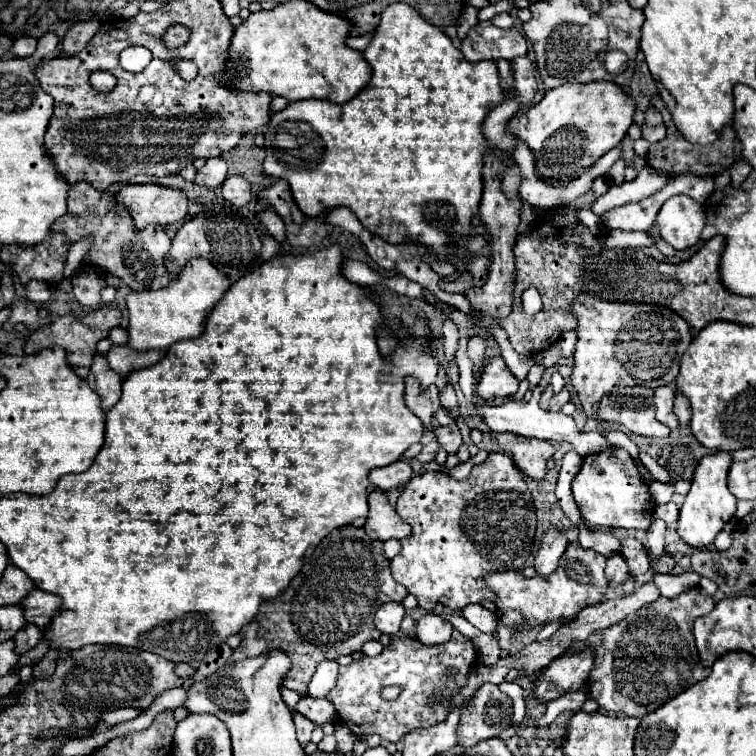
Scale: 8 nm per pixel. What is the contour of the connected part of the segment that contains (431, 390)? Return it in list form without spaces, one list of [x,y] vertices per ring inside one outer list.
[[[406,377],[405,383],[405,403],[408,409],[421,419],[425,427],[429,427],[432,422],[432,413],[440,407],[438,401],[438,387],[430,385],[426,389],[420,387],[420,381],[414,377]]]

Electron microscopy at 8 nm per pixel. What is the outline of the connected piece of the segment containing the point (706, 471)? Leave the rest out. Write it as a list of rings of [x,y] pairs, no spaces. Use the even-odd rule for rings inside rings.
[[[718,451],[716,455],[708,455],[698,463],[698,467],[694,471],[692,489],[684,499],[684,505],[680,509],[680,519],[678,519],[678,535],[686,545],[696,547],[696,549],[712,545],[716,535],[730,521],[730,517],[736,513],[736,499],[728,491],[728,485],[726,485],[730,465],[732,465],[732,457],[726,451]]]

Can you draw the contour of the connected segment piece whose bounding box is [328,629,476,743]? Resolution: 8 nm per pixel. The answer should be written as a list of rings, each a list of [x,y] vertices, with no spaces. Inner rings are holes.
[[[454,629],[452,639],[442,645],[422,645],[412,637],[392,637],[390,645],[376,657],[362,657],[348,667],[340,667],[338,683],[328,693],[342,723],[356,735],[380,735],[384,741],[398,743],[402,737],[414,729],[432,727],[446,719],[446,699],[444,705],[426,703],[434,693],[440,691],[442,681],[448,677],[448,667],[454,667],[454,679],[460,687],[466,681],[470,665],[476,661],[476,649],[472,641]],[[388,685],[400,685],[402,693],[394,701],[380,697],[380,691]]]

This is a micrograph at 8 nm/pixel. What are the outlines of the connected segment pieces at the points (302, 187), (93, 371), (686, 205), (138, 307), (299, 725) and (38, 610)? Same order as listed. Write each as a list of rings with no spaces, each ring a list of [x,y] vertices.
[[[394,3],[382,11],[378,29],[374,31],[372,41],[364,49],[362,57],[372,67],[372,79],[352,101],[342,103],[342,105],[332,103],[332,101],[316,101],[316,99],[292,101],[292,103],[288,103],[286,109],[282,109],[270,117],[270,123],[264,129],[266,159],[262,163],[262,171],[270,177],[286,179],[298,209],[308,217],[318,217],[322,211],[332,209],[332,207],[348,207],[370,233],[382,237],[386,243],[406,244],[406,239],[412,239],[418,241],[422,247],[430,249],[436,259],[448,259],[450,255],[454,255],[460,249],[466,249],[466,251],[484,249],[486,247],[484,237],[454,239],[452,245],[448,245],[448,237],[454,235],[456,227],[470,225],[472,217],[478,213],[478,205],[480,205],[480,197],[482,197],[482,167],[484,167],[484,153],[486,153],[486,139],[482,139],[482,121],[492,111],[492,107],[498,105],[500,99],[504,99],[496,63],[494,61],[480,61],[480,63],[466,61],[462,51],[458,47],[454,47],[454,43],[442,29],[438,29],[436,25],[432,25],[420,17],[414,17],[414,9],[406,3]]]
[[[94,355],[94,363],[90,367],[88,385],[98,393],[102,399],[102,411],[108,413],[122,395],[122,375],[110,369],[104,355]]]
[[[675,195],[668,199],[656,217],[662,239],[674,249],[696,245],[700,241],[704,223],[706,215],[702,205],[686,195]]]
[[[194,257],[186,263],[186,267],[176,275],[166,287],[158,291],[140,291],[128,293],[126,305],[130,311],[128,325],[128,345],[134,349],[168,349],[172,343],[180,339],[194,339],[204,333],[206,319],[216,303],[224,297],[230,287],[230,279],[222,275],[208,259]]]
[[[294,713],[294,723],[296,723],[296,729],[298,729],[298,741],[300,741],[300,745],[302,747],[308,745],[310,743],[310,735],[312,735],[316,725],[310,723],[308,719],[302,719],[302,715],[298,715],[298,713]]]
[[[30,591],[22,601],[20,607],[24,609],[24,619],[26,623],[34,623],[40,629],[46,629],[50,619],[58,613],[60,607],[60,599],[58,595],[46,595],[44,591]]]

